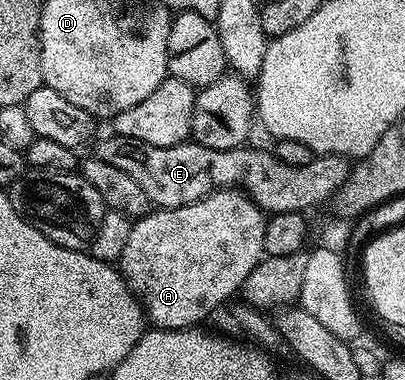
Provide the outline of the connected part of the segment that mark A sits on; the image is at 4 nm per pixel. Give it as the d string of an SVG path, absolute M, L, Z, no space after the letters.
M225 187L191 205L153 209L136 220L123 248L119 270L145 310L146 320L162 331L183 331L201 325L216 307L224 308L240 292L251 269L266 258L263 249L266 218L266 212L244 190Z

